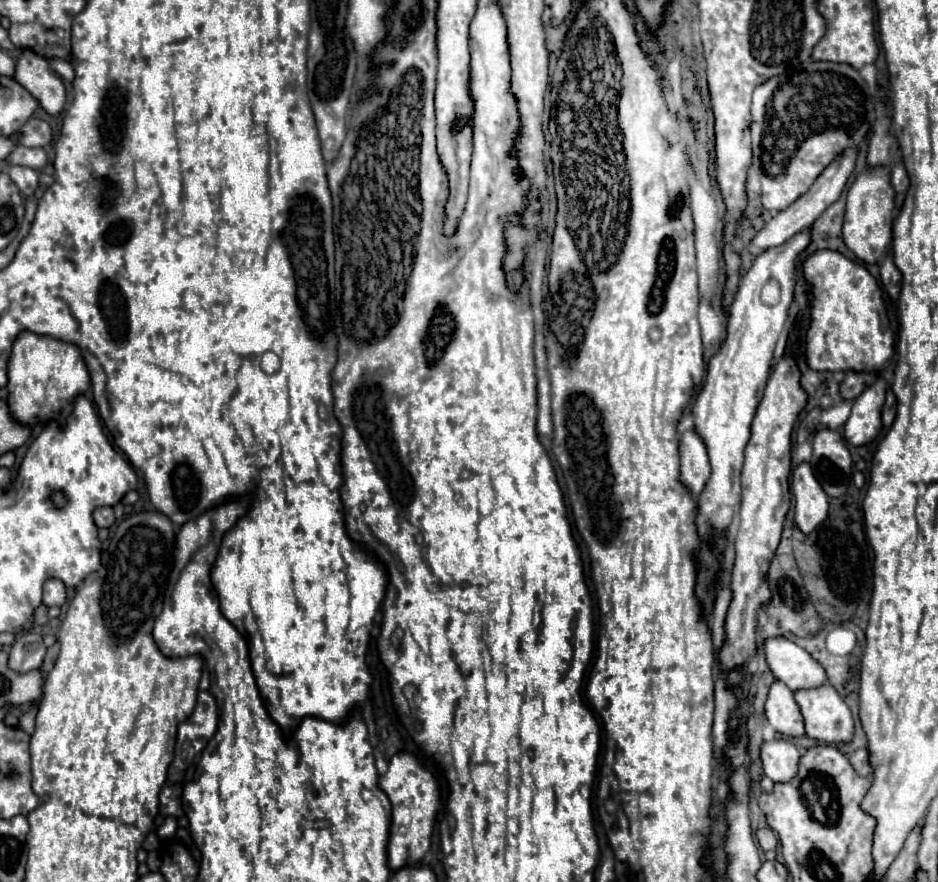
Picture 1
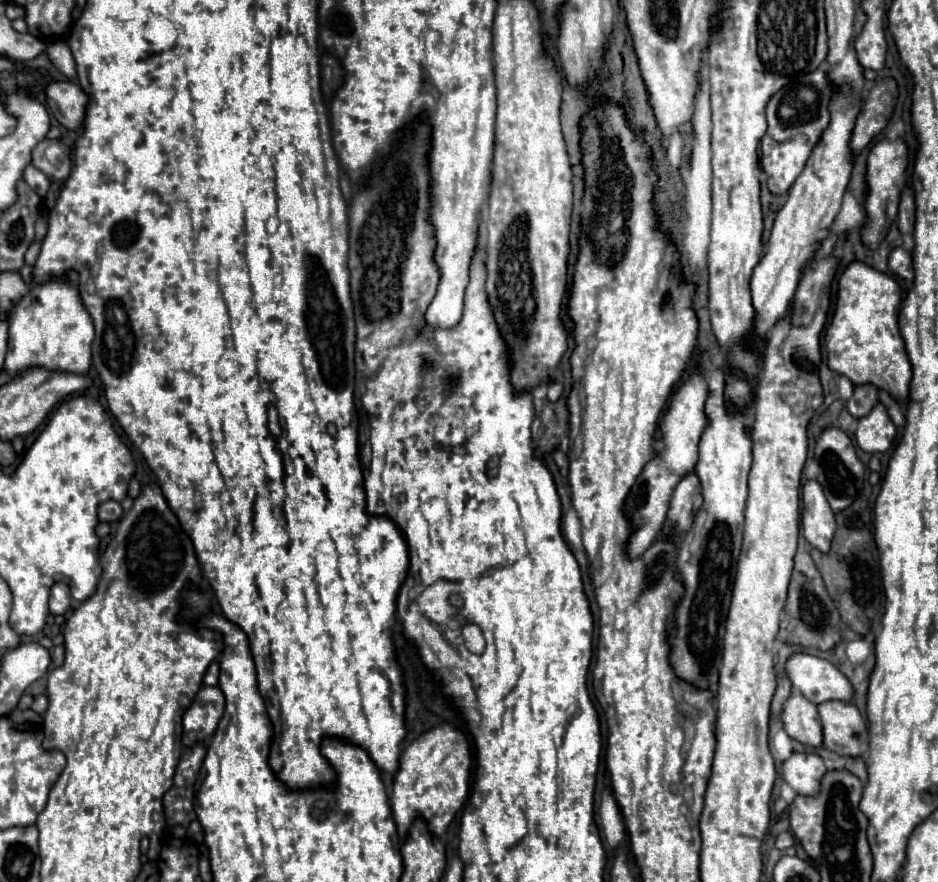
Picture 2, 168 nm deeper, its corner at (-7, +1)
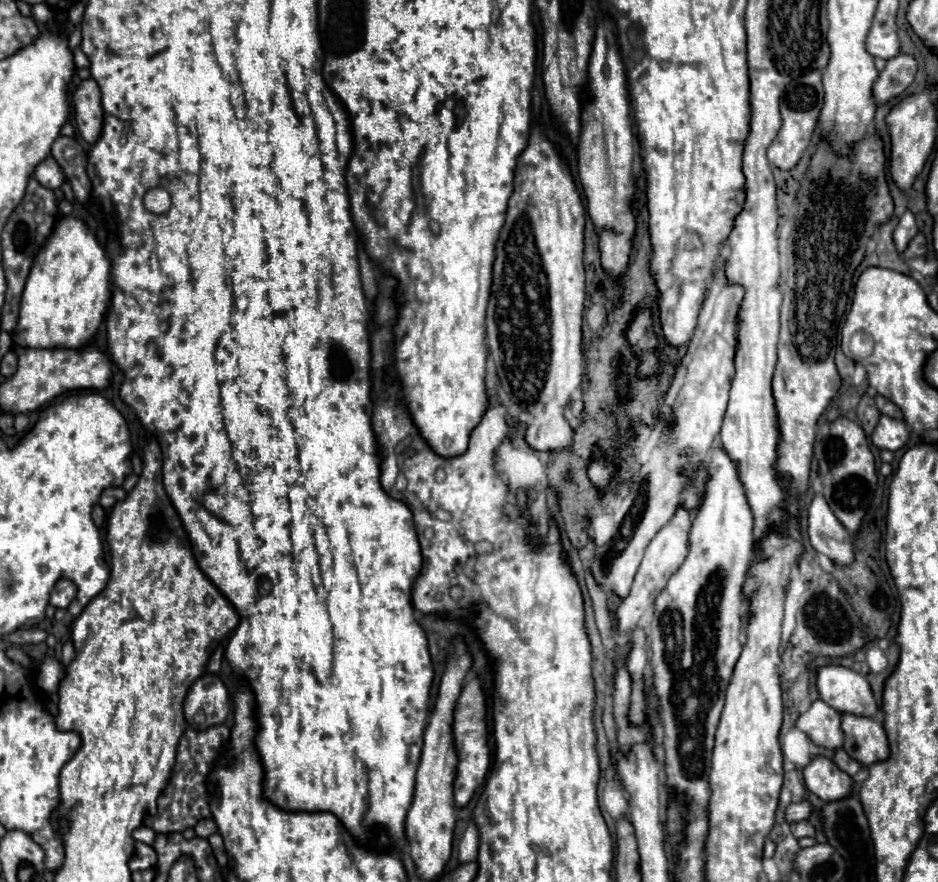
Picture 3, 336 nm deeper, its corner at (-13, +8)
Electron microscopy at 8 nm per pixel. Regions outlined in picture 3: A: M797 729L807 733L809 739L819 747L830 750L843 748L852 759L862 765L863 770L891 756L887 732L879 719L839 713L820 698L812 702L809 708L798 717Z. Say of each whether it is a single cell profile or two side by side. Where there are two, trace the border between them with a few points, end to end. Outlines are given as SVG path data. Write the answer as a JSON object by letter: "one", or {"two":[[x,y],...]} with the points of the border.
{"A":{"two":[[842,714],[840,724],[844,735],[842,747]]}}

